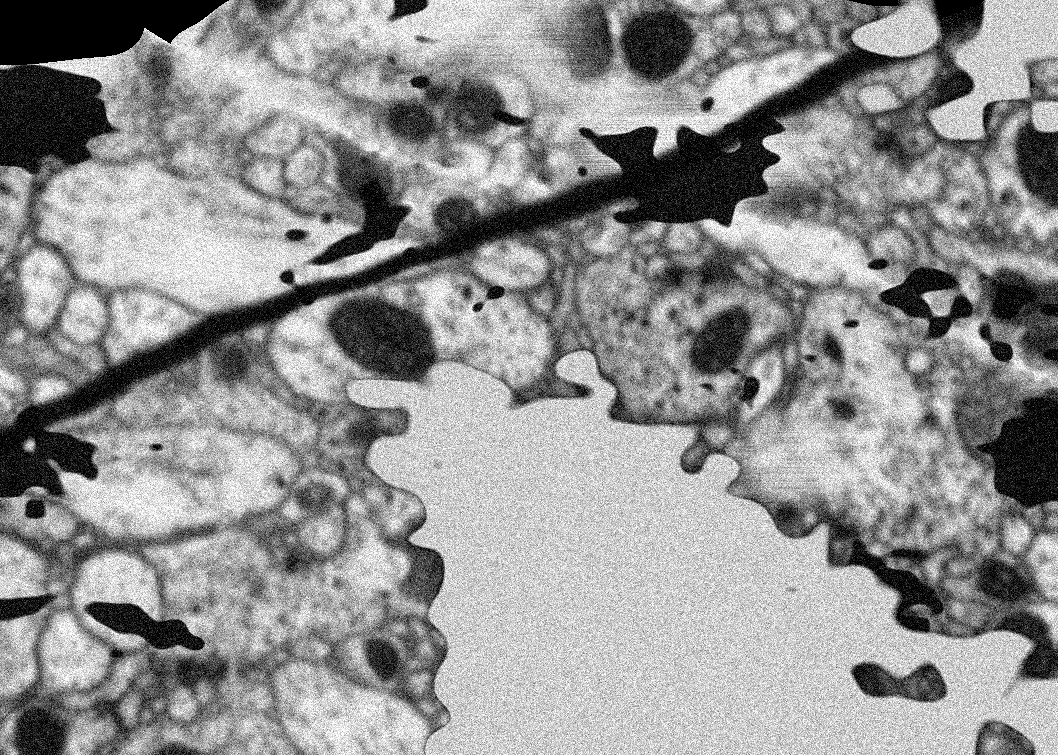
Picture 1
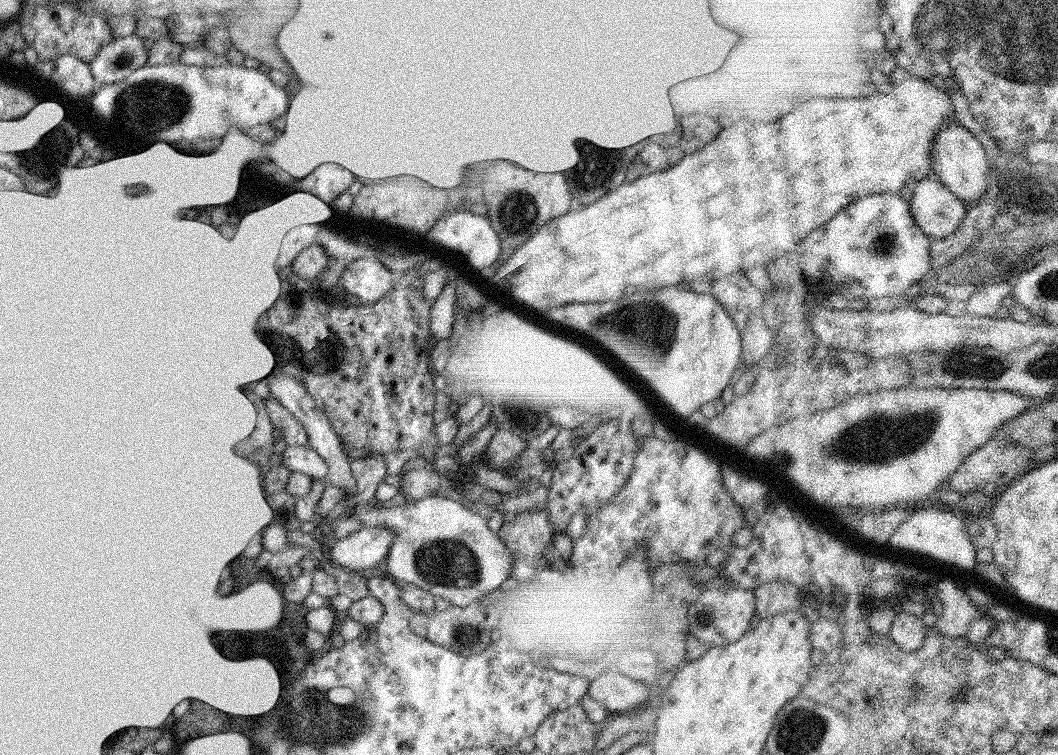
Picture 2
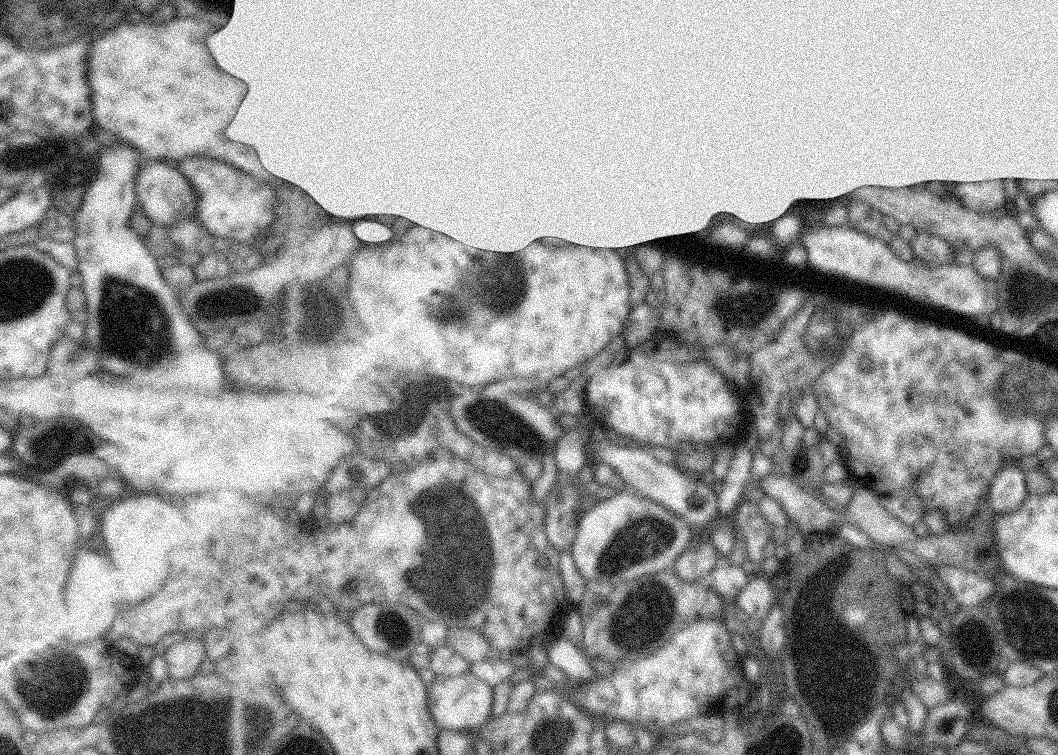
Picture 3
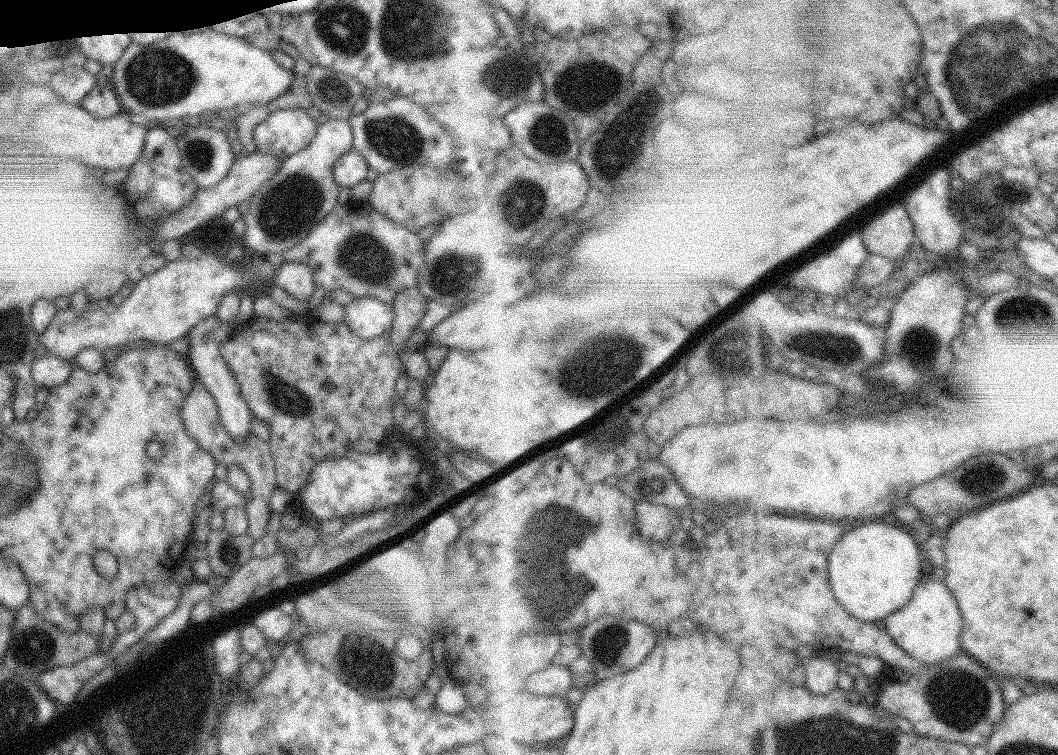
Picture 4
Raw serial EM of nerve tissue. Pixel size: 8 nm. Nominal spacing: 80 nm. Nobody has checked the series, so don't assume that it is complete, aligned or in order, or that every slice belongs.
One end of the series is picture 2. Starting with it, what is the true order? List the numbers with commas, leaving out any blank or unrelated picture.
2, 1, 4, 3

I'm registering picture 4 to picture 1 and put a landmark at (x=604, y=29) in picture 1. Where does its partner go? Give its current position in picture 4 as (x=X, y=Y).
(x=395, y=6)

